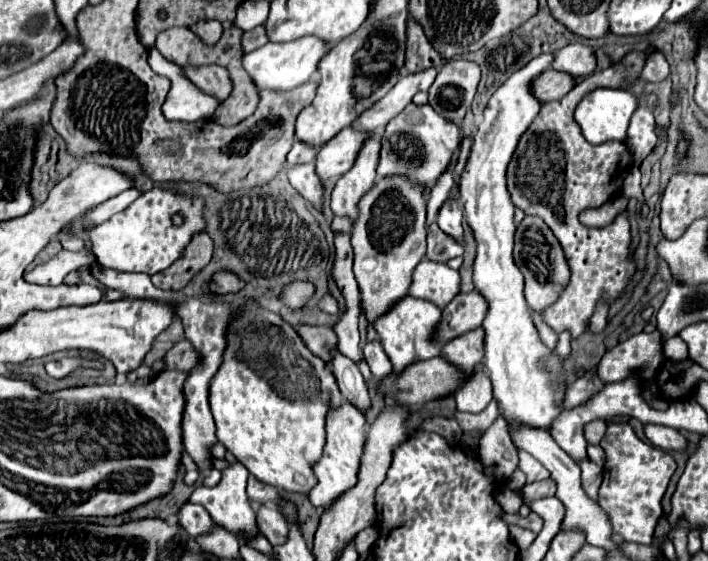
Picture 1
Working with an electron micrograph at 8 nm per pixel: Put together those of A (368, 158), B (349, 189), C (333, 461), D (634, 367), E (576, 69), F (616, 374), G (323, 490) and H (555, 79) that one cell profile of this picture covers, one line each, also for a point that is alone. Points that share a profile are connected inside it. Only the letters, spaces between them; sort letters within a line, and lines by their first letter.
A B
C G
D F
E
H

